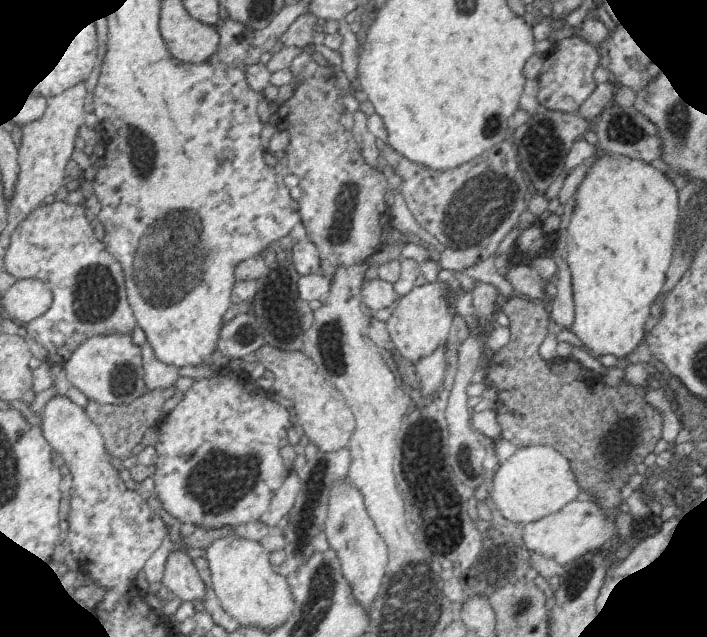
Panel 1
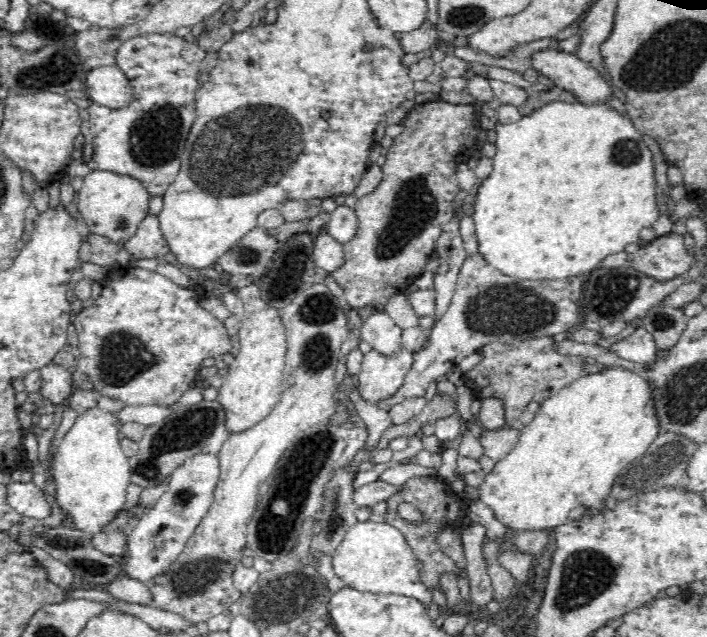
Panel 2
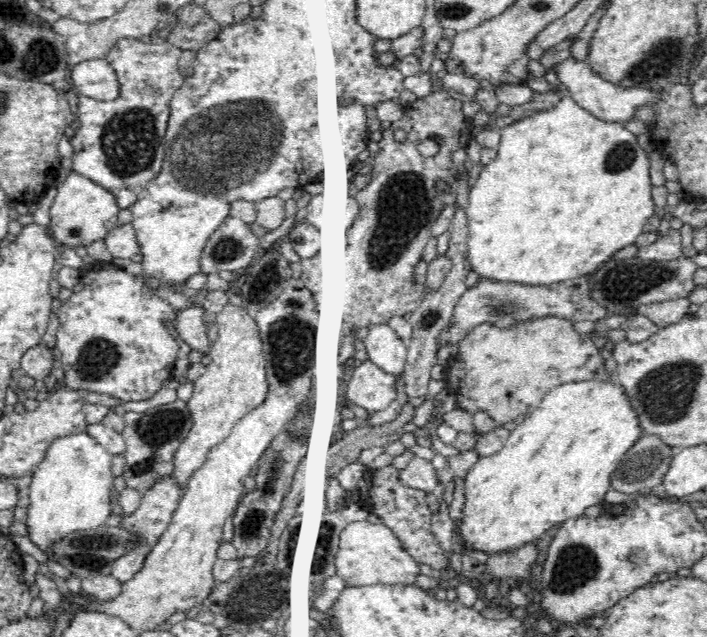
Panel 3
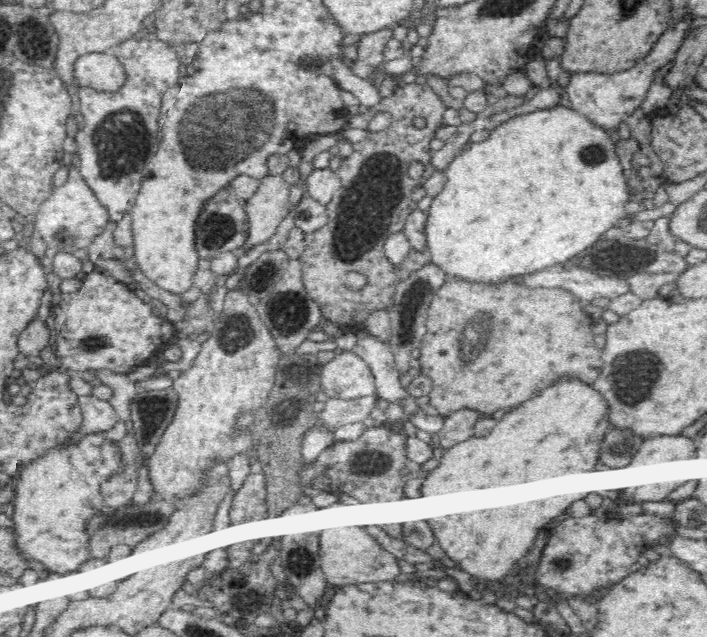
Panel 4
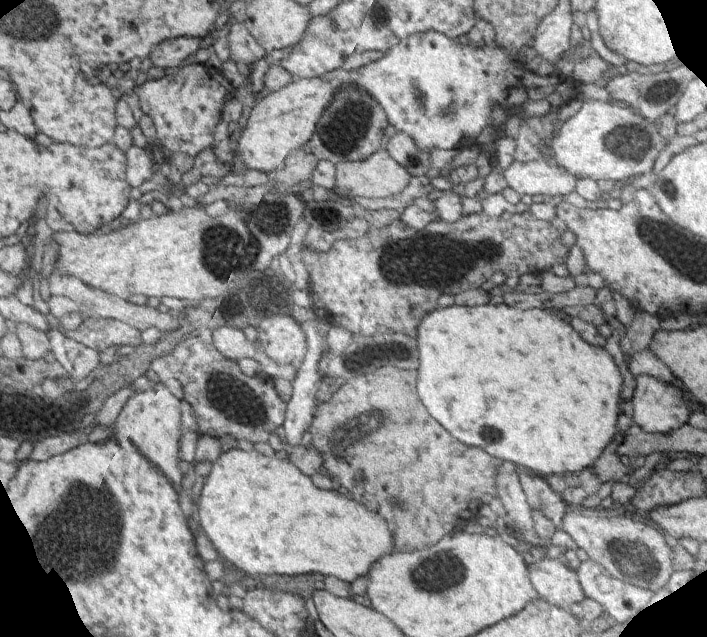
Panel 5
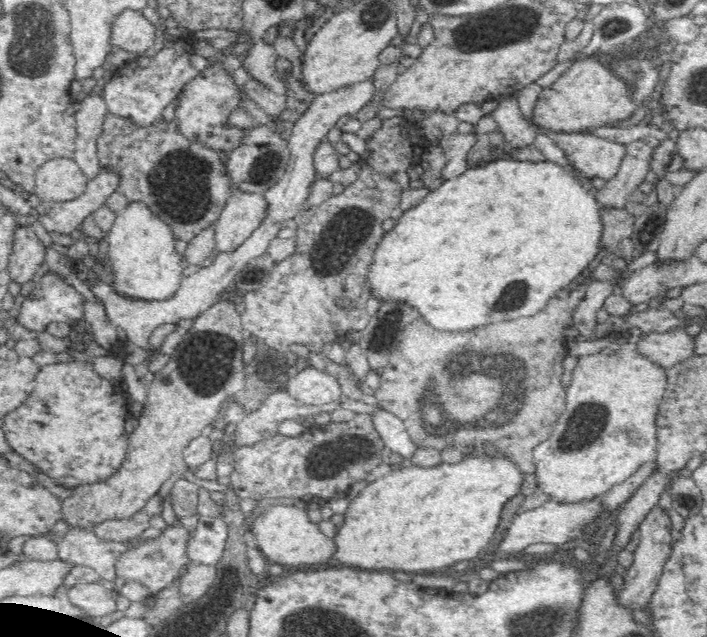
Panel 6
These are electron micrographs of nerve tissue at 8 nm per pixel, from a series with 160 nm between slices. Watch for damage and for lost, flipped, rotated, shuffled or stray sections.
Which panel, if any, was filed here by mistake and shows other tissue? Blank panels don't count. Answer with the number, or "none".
none

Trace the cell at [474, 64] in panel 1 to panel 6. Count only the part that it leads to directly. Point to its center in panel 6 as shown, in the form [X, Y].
[495, 243]

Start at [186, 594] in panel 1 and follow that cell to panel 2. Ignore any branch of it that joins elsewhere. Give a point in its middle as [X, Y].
[57, 385]

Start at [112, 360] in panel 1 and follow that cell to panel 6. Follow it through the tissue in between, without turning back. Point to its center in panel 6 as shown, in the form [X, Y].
[57, 181]

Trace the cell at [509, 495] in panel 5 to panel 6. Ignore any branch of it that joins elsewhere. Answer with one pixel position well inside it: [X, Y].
[658, 321]

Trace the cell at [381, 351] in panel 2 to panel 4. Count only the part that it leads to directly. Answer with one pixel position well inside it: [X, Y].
[378, 354]

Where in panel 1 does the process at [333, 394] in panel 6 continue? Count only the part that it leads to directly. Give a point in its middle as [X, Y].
[421, 320]

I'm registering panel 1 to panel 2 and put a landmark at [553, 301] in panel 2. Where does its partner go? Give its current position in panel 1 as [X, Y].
[496, 177]

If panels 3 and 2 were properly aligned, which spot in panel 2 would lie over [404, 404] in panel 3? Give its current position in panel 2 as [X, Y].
[398, 404]

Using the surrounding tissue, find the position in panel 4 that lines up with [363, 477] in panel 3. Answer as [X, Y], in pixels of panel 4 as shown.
[357, 463]

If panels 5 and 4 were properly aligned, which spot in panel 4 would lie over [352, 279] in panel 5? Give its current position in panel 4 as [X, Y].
[323, 290]

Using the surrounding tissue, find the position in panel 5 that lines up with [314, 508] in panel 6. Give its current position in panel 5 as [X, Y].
[187, 406]

